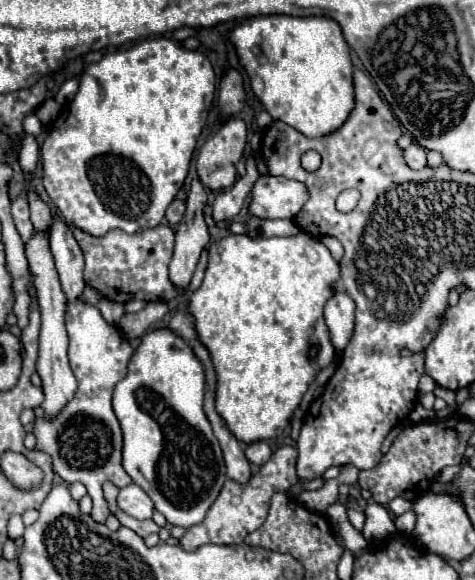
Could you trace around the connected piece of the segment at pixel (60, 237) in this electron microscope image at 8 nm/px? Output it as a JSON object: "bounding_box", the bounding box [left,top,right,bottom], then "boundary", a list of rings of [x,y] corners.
{"bounding_box":[34,219,134,523],"boundary":[[[56,219],[50,231],[50,251],[56,263],[56,271],[60,277],[62,291],[68,299],[66,303],[66,331],[68,331],[68,359],[70,369],[78,381],[78,391],[74,399],[62,409],[62,413],[52,419],[36,419],[34,435],[36,435],[36,449],[44,451],[52,457],[54,473],[58,473],[66,483],[80,481],[86,485],[88,495],[92,497],[92,517],[98,523],[104,523],[110,515],[108,503],[102,495],[104,481],[112,481],[116,487],[126,487],[132,483],[130,475],[122,469],[122,431],[120,423],[112,411],[112,391],[114,385],[124,379],[128,373],[128,363],[134,355],[128,339],[120,333],[118,327],[108,325],[100,315],[96,305],[90,305],[80,299],[86,283],[82,277],[84,271],[84,255],[72,237],[70,227]]]}

